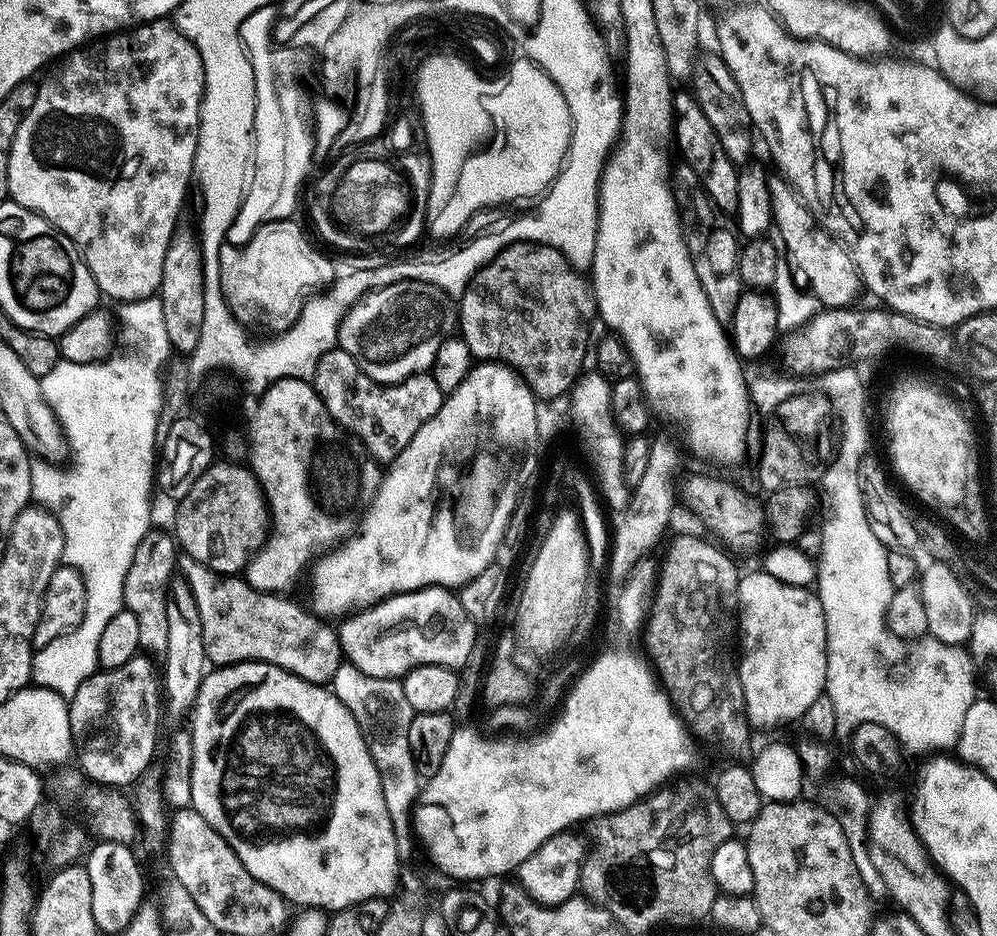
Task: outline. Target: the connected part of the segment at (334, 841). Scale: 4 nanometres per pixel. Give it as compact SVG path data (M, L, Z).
M244 660L240 664L216 666L205 675L198 690L198 698L190 713L190 733L193 742L192 764L192 803L196 809L222 838L238 854L242 866L258 882L270 886L289 905L299 906L304 910L327 910L334 913L339 908L349 908L358 902L382 900L386 898L386 886L398 882L402 875L402 857L396 849L394 822L386 810L386 798L382 792L382 782L378 766L368 749L360 723L346 710L346 706L325 685L311 684L298 678L293 672L282 670L268 664L265 660Z

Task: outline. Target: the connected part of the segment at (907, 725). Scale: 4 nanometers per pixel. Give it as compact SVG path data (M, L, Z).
M839 368L823 373L822 380L827 399L836 400L834 412L838 424L840 420L838 447L822 477L824 492L828 495L828 517L820 532L820 556L818 555L814 585L815 594L822 602L822 614L826 618L828 658L824 691L834 704L836 727L841 733L851 733L853 728L866 722L878 722L878 726L886 726L886 730L896 735L896 743L905 753L913 752L920 757L925 754L944 754L955 749L962 734L962 722L966 719L966 713L978 699L976 670L972 666L974 658L967 647L938 642L932 636L925 635L909 647L913 648L903 662L905 641L888 629L888 607L894 591L887 570L889 549L878 542L878 534L873 533L871 522L865 517L865 509L861 508L862 493L857 488L856 464L865 439L860 384L857 384L852 372L842 372Z

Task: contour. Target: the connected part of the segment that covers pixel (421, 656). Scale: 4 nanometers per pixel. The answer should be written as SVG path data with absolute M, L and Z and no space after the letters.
M439 586L403 592L371 604L369 608L353 612L339 621L338 631L343 659L358 666L364 674L370 674L370 678L387 680L400 680L420 666L440 666L459 670L470 658L473 648L478 645L478 625L466 614L459 595L453 589Z

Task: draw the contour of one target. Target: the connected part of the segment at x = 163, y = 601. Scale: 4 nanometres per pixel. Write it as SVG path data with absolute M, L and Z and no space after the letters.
M149 530L142 542L138 542L138 550L134 550L134 562L130 562L130 570L126 570L124 579L124 607L132 611L134 618L138 618L140 647L148 654L163 654L166 650L168 586L178 568L178 545L173 533L156 531Z

